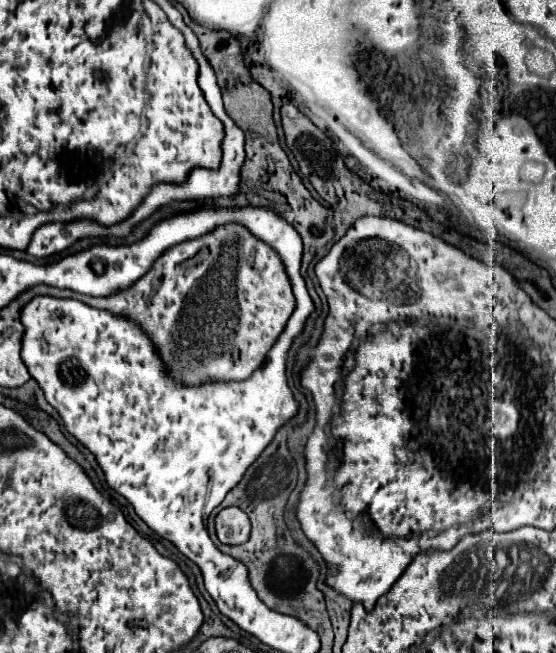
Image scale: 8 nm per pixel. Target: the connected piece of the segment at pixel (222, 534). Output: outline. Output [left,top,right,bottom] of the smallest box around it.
[216,508,250,544]

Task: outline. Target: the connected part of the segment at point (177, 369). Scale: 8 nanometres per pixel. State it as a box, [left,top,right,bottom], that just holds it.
[88,224,294,386]

